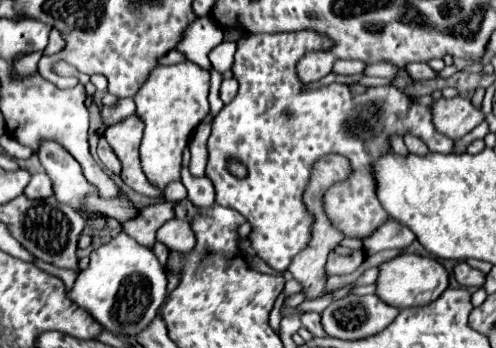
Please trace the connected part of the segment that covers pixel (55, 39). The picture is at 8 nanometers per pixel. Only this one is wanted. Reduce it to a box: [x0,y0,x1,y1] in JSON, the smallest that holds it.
[44,30,64,54]

